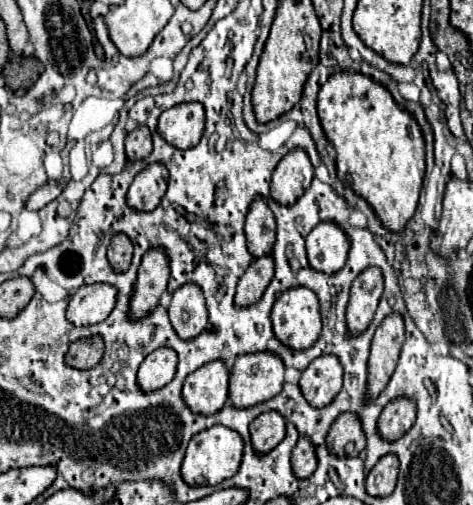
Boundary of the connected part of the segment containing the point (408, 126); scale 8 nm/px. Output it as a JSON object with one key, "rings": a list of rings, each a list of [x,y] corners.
{"rings":[[[339,72],[331,76],[319,90],[317,110],[325,138],[337,152],[337,178],[345,186],[353,188],[357,196],[365,196],[365,200],[369,200],[369,206],[373,208],[373,212],[377,212],[377,218],[381,220],[381,224],[385,224],[385,228],[389,228],[389,232],[403,232],[407,222],[415,214],[425,174],[425,142],[419,124],[409,112],[401,110],[395,104],[395,100],[383,86],[357,72]]]}

